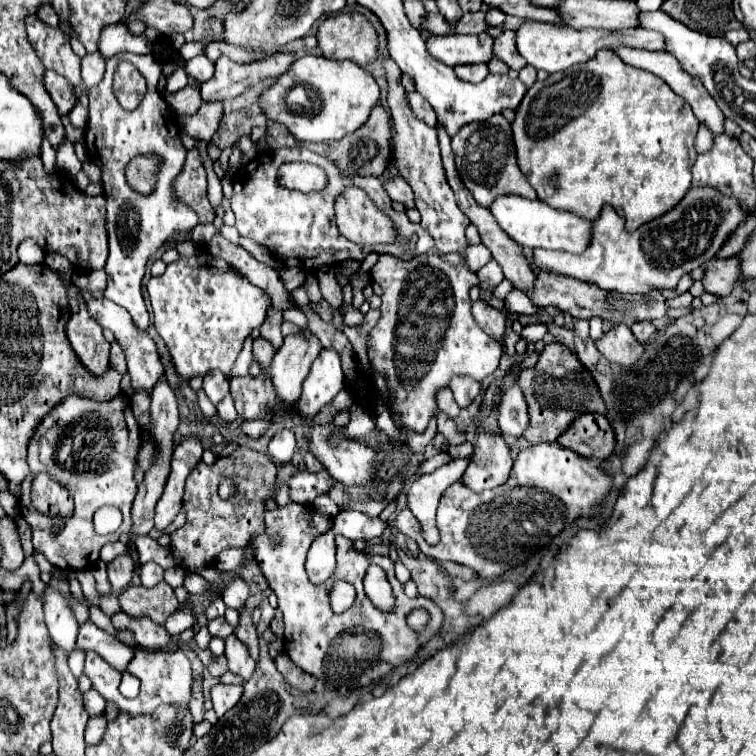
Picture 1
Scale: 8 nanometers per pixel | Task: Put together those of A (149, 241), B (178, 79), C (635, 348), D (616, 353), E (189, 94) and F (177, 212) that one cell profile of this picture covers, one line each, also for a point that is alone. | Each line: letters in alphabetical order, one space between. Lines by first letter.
A F
B
C D
E

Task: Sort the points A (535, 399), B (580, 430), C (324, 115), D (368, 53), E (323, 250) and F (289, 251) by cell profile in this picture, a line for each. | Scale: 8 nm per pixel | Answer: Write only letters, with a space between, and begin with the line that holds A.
A
B
C
D
E F

